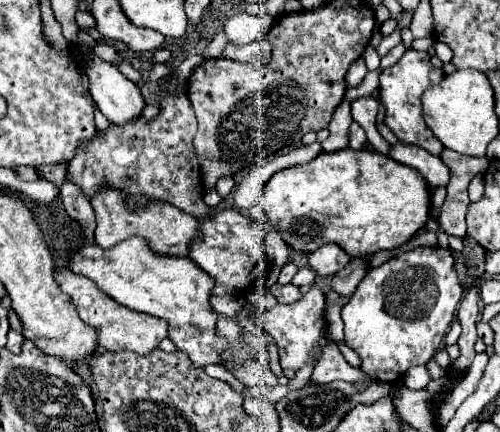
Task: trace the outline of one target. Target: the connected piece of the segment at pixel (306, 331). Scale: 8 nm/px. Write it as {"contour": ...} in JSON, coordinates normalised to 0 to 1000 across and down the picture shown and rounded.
{"contour":[[[626,662],[598,699],[586,704],[554,704],[538,718],[526,718],[518,727],[518,755],[546,778],[558,806],[558,843],[566,856],[598,856],[622,833],[622,815],[630,810],[638,782],[646,778],[650,759],[650,681],[638,662]]]}

